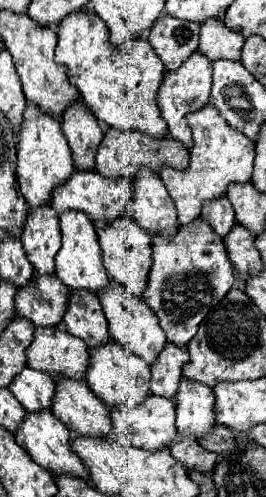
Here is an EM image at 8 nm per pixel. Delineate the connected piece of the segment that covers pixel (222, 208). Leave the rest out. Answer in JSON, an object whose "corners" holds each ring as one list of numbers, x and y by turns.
{"corners":[[226,196,208,200,202,208,202,216,208,220,208,224,220,236,226,236,226,232,230,232,230,228,234,224,234,208]]}

